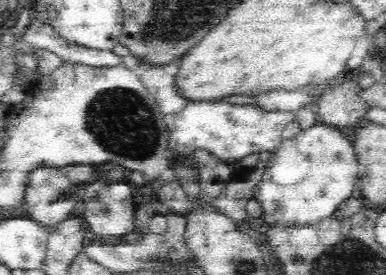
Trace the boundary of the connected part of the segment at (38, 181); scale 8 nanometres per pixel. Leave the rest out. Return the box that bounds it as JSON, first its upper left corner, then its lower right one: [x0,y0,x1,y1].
[26,168,79,231]

